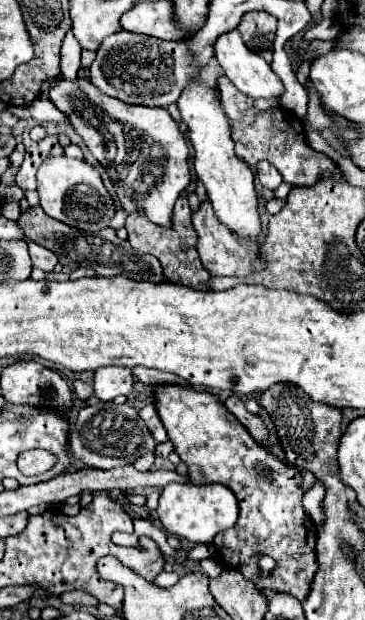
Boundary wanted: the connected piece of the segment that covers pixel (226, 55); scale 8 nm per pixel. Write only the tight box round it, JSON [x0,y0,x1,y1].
[215,29,285,99]

